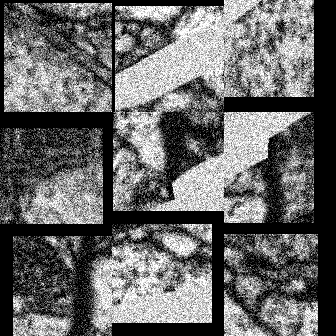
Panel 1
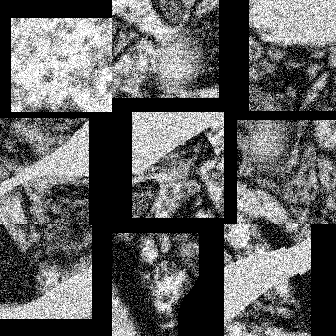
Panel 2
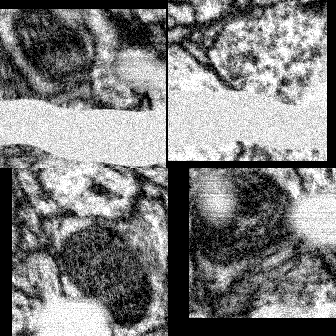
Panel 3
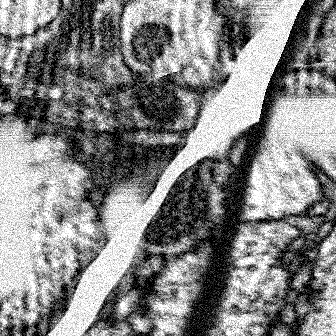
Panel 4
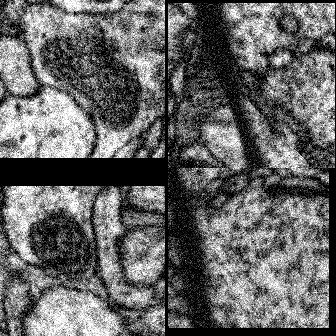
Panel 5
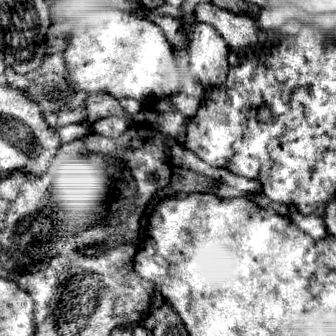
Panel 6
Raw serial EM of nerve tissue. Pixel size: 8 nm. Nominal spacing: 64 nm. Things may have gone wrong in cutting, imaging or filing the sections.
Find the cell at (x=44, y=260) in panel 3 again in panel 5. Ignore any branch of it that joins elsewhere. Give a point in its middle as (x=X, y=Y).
(x=6, y=57)

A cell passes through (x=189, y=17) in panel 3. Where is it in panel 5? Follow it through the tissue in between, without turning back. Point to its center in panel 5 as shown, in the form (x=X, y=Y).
(x=147, y=246)

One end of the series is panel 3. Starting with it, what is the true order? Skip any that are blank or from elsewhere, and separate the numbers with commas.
3, 5, 4, 1, 2, 6

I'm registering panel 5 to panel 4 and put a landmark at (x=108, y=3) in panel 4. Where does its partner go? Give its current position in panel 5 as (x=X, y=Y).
(x=48, y=28)

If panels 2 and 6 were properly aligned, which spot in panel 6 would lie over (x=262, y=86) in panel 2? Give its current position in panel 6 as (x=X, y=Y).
(x=121, y=137)

